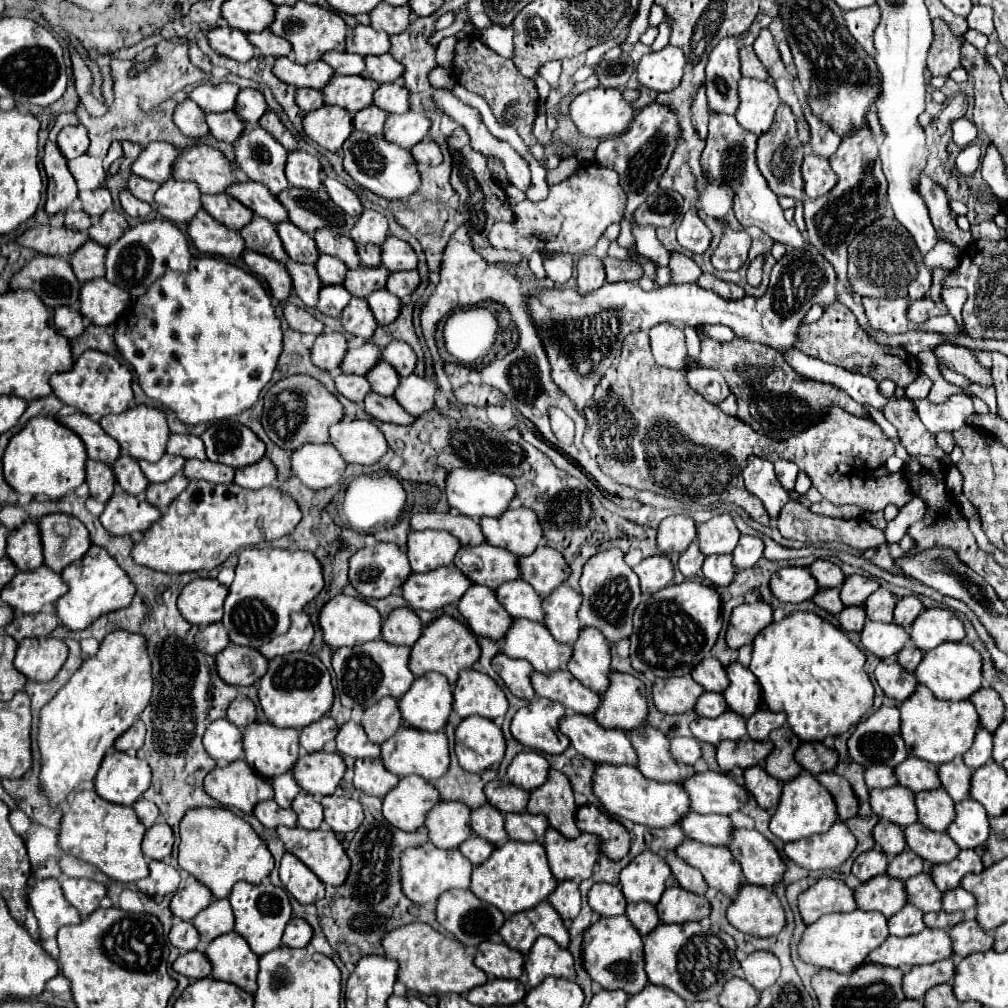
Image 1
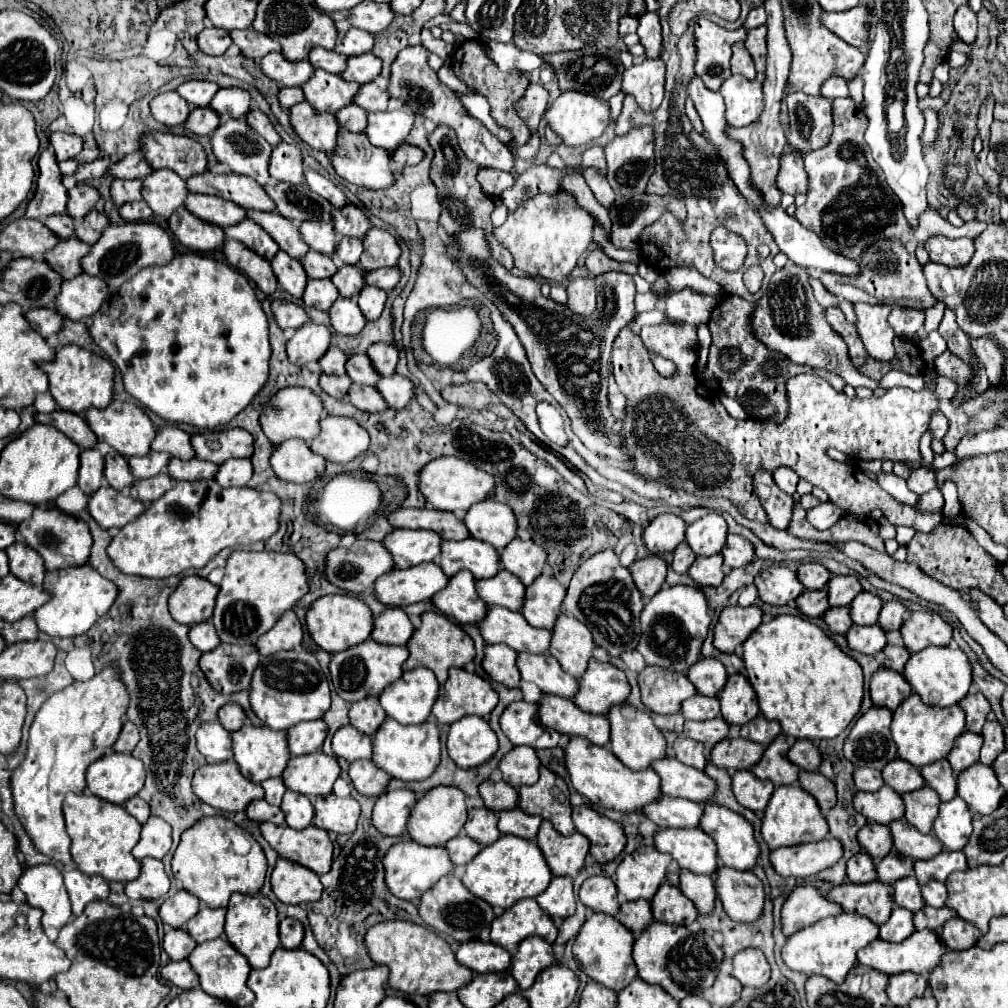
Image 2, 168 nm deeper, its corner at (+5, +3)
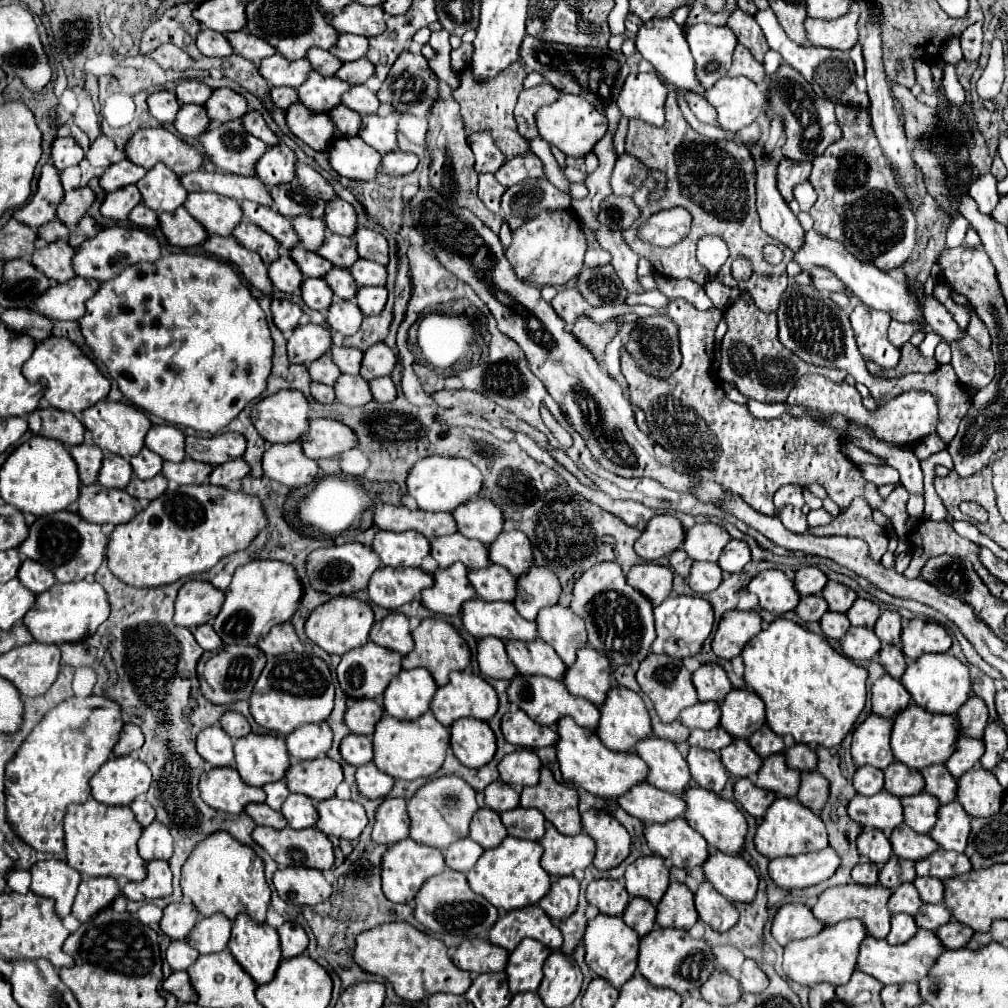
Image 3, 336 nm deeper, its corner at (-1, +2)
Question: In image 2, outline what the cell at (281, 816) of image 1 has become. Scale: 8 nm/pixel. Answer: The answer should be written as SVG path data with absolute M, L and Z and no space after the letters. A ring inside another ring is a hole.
M254 800L254 802L250 802L248 808L246 808L246 814L248 814L250 820L256 820L256 822L274 822L278 826L286 824L286 816L284 816L282 808L272 806L266 800Z

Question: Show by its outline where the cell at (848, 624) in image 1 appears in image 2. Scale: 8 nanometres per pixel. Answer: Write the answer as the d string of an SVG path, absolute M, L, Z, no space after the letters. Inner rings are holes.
M848 606L830 608L830 610L824 614L824 620L826 620L828 628L830 628L832 632L838 632L838 634L846 634L848 628L852 626L852 618L850 618L850 608L848 608Z

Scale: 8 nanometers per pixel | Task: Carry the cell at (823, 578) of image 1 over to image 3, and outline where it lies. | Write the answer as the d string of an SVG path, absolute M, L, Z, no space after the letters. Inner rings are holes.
M800 567L794 577L794 587L800 595L818 595L826 583L828 579L818 567Z

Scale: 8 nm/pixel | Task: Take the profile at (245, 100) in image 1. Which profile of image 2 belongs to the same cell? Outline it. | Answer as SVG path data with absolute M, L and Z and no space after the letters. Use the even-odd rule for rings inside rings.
M222 88L210 106L224 118L244 118L250 112L250 92L242 88Z

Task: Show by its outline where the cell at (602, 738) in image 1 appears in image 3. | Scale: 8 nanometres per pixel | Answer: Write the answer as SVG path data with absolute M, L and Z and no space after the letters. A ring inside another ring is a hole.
M516 673L506 689L508 693L508 701L516 703L530 719L538 721L540 725L556 725L558 717L570 715L574 721L578 721L580 727L586 727L590 731L596 731L598 727L598 719L600 719L600 711L596 705L592 705L590 701L586 701L584 697L574 697L572 693L568 693L568 689L564 687L562 681L550 681L548 677L526 677Z

